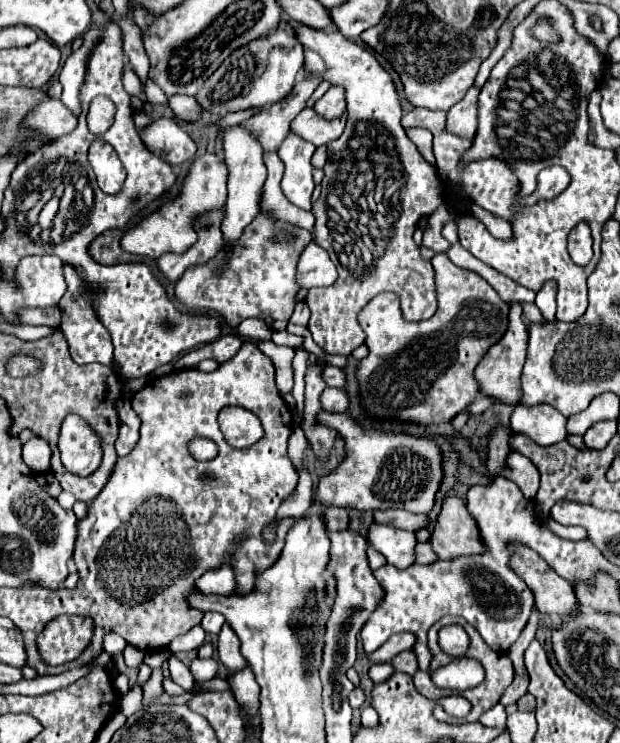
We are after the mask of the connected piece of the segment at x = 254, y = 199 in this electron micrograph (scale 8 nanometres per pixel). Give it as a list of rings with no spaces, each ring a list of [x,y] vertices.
[[[227,126],[221,128],[221,142],[223,142],[223,154],[225,154],[225,164],[229,168],[229,196],[225,202],[225,220],[223,220],[223,234],[231,242],[235,242],[243,228],[253,222],[253,218],[261,212],[261,194],[263,194],[263,184],[267,178],[267,168],[263,162],[263,148],[257,142],[257,136],[245,130],[243,126]]]

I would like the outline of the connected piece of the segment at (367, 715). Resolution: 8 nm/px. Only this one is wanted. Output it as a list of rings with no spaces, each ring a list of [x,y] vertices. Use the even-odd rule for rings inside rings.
[[[367,706],[363,708],[361,712],[361,725],[363,727],[375,727],[378,724],[378,714],[377,712],[371,707]]]

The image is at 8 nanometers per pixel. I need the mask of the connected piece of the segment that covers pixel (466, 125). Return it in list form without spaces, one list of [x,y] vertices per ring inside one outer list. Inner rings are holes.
[[[473,86],[461,102],[457,102],[447,116],[447,130],[463,138],[473,138],[477,130],[477,96],[479,88]]]

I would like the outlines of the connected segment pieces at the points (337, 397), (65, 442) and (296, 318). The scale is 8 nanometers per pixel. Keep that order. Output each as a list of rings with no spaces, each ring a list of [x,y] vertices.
[[[327,388],[321,394],[321,404],[327,412],[347,412],[349,410],[349,396],[341,388]]]
[[[67,414],[59,434],[61,462],[77,476],[93,474],[103,458],[101,436],[77,414]]]
[[[301,300],[301,302],[295,306],[295,312],[293,312],[293,316],[291,316],[291,322],[293,322],[293,324],[307,324],[307,320],[309,320],[309,308],[307,308],[307,304]]]

